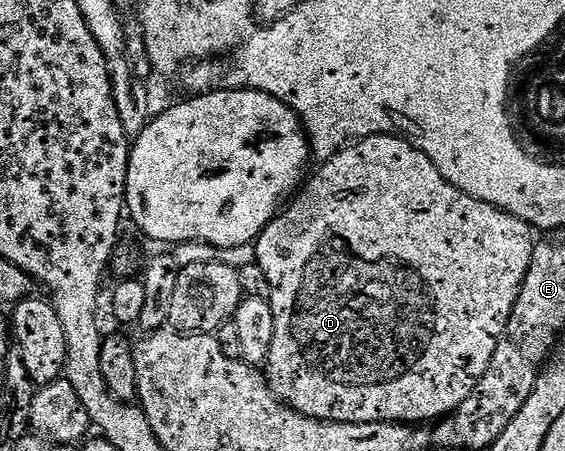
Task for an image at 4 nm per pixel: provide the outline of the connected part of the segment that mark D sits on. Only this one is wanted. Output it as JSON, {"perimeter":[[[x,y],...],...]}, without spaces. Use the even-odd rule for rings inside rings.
{"perimeter":[[[401,135],[363,137],[345,149],[339,149],[321,168],[311,181],[309,178],[297,190],[296,196],[278,216],[266,224],[266,230],[256,242],[258,265],[270,284],[268,300],[274,316],[274,334],[268,358],[269,388],[279,402],[316,421],[333,421],[340,425],[377,421],[437,422],[447,413],[459,409],[471,397],[490,365],[530,265],[531,230],[525,221],[519,221],[501,209],[485,205],[452,187],[442,178],[440,171],[436,171],[432,162]]]}

